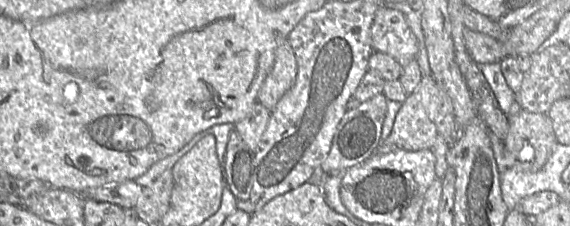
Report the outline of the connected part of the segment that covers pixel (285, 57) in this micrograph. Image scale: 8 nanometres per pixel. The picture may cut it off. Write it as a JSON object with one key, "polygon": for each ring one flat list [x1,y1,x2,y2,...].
{"polygon":[[287,37,279,40,274,64,266,76,257,102,272,111,281,97,291,88,297,76,297,62]]}

